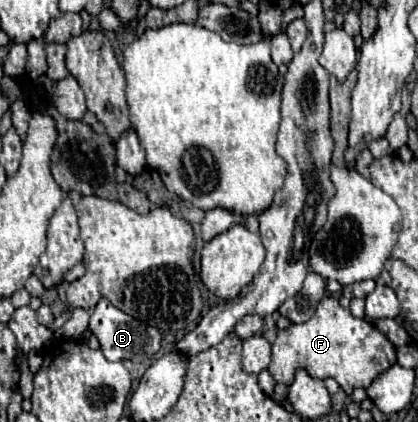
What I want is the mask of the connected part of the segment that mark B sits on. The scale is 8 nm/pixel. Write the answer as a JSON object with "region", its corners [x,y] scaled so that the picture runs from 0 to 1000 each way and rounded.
{"region":[[[244,706],[230,730],[215,739],[215,787],[239,806],[239,825],[258,853],[316,853],[316,858],[349,858],[359,853],[383,825],[383,787],[292,735],[273,730],[258,706]]]}

